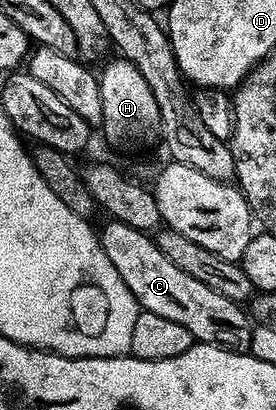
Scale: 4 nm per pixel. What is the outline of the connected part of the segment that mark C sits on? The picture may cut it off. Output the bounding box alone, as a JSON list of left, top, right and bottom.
[98,218,253,350]

